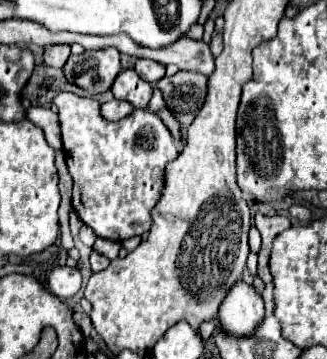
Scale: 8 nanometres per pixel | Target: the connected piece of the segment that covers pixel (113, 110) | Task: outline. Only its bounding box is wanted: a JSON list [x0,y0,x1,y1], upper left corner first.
[101,100,133,120]

